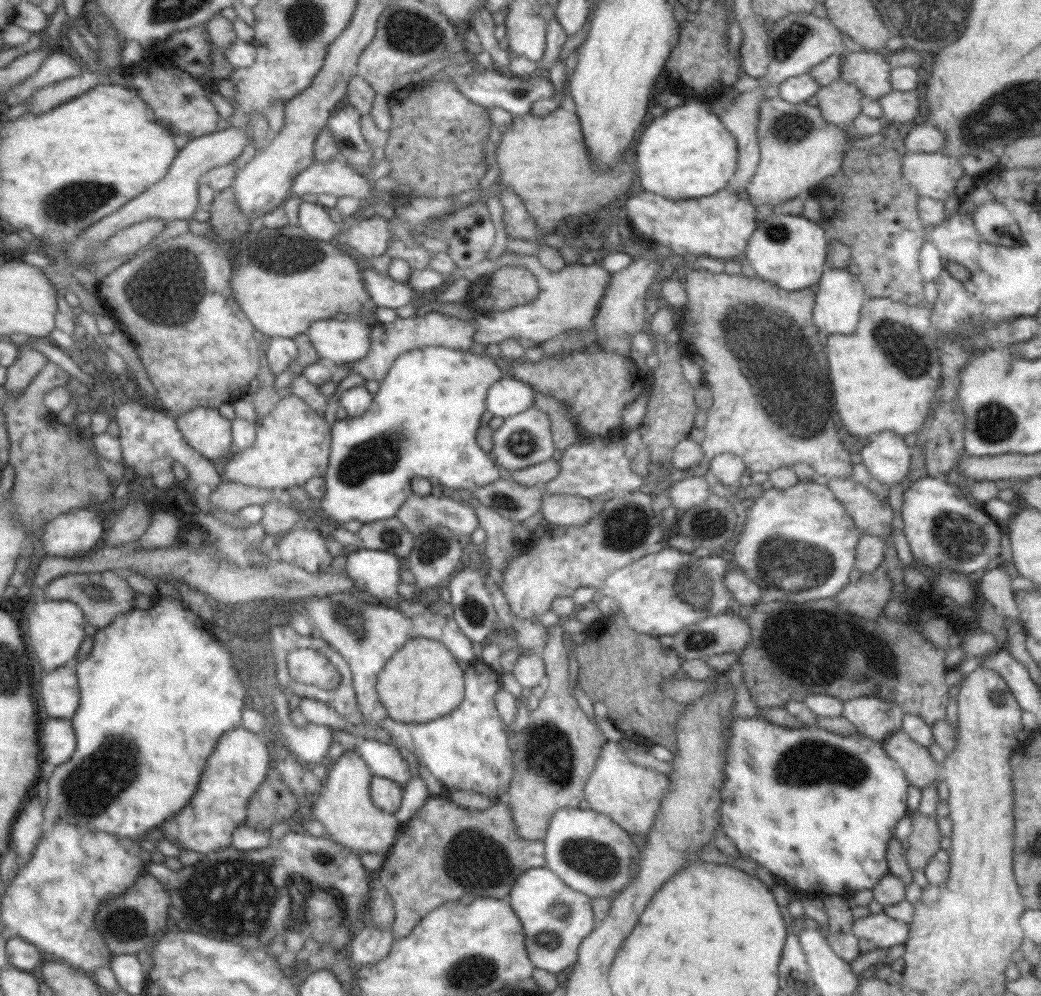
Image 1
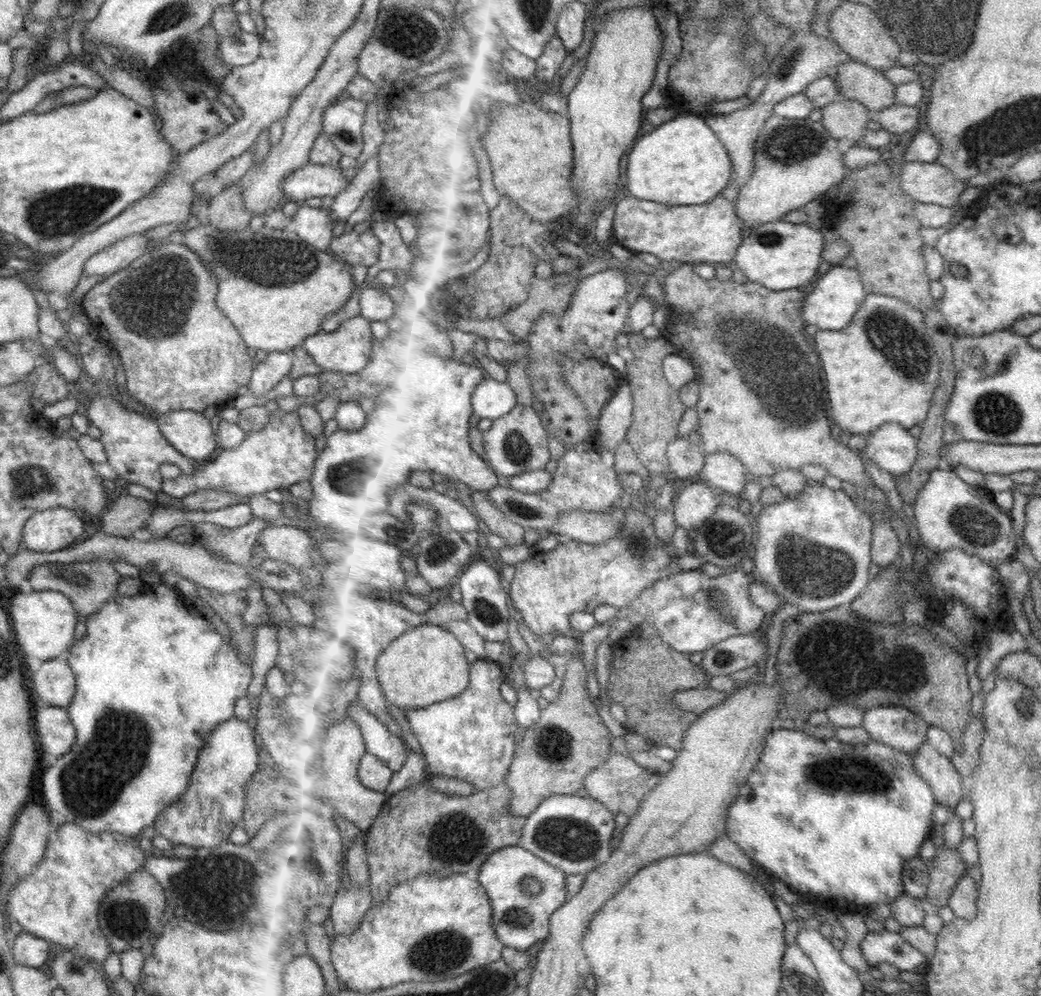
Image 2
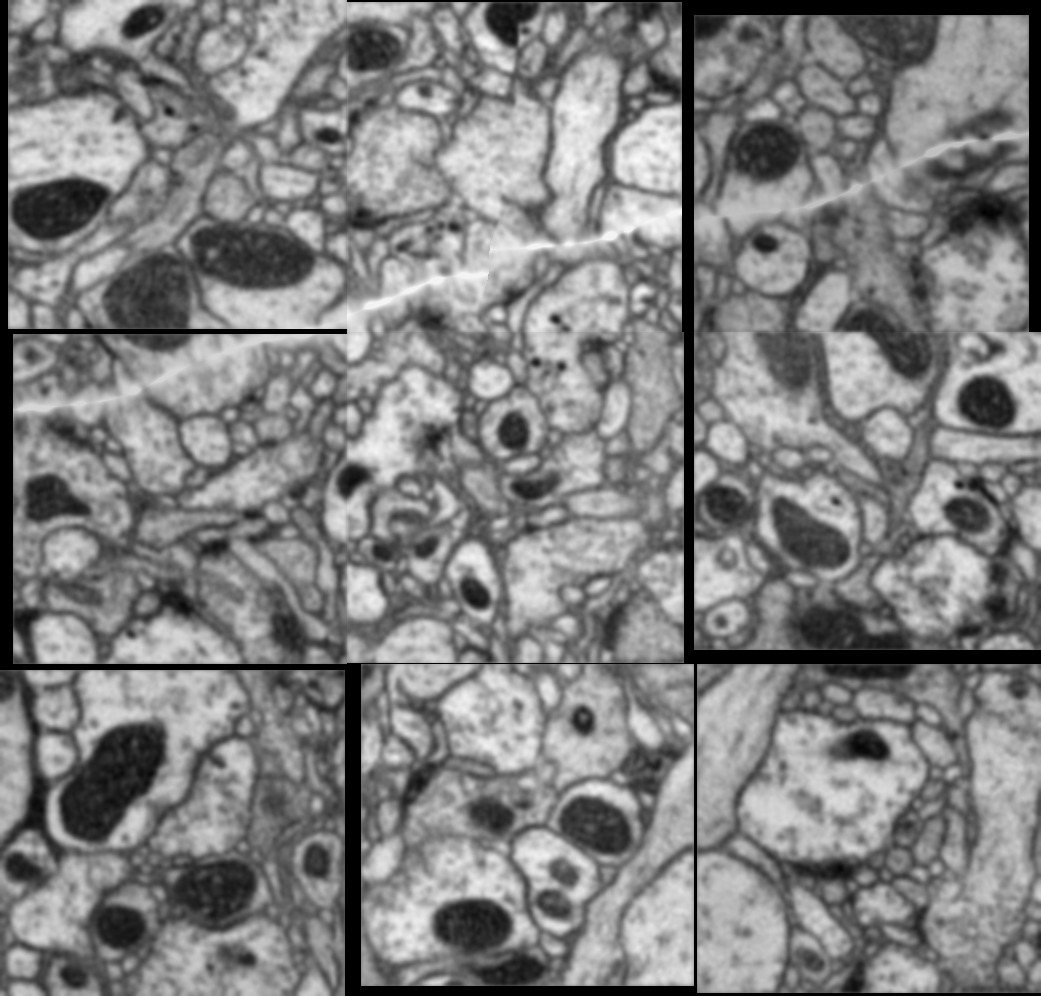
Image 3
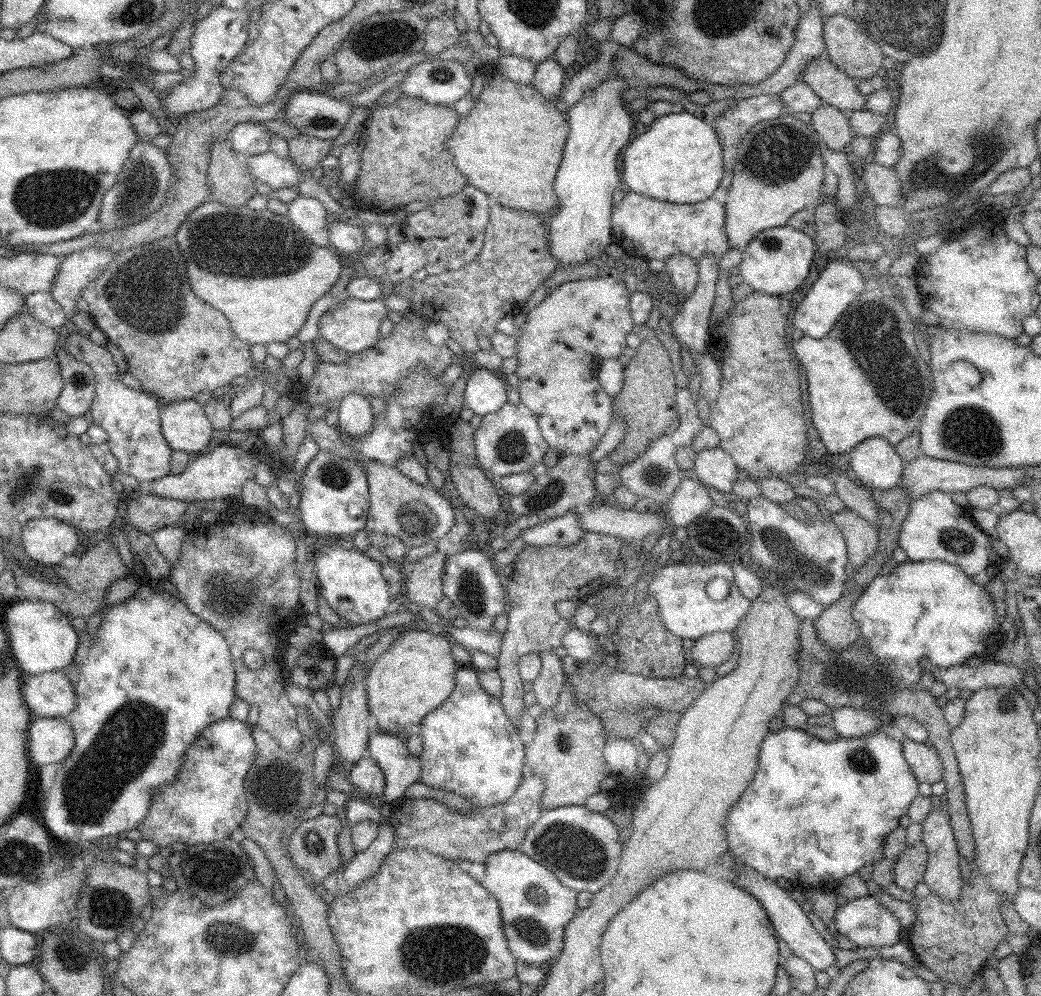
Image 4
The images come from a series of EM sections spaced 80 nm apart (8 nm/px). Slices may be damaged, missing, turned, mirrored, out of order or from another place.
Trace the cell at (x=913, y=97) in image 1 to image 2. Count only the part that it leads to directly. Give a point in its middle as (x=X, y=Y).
(x=898, y=119)

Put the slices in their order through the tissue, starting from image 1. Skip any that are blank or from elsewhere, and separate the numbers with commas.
1, 2, 3, 4

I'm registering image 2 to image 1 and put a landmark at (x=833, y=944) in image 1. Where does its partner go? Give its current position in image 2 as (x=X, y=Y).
(x=845, y=957)

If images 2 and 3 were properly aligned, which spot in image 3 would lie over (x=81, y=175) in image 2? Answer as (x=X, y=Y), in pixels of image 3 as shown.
(x=74, y=172)

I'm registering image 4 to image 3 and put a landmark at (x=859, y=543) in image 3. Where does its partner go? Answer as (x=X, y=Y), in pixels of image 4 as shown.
(x=850, y=572)

